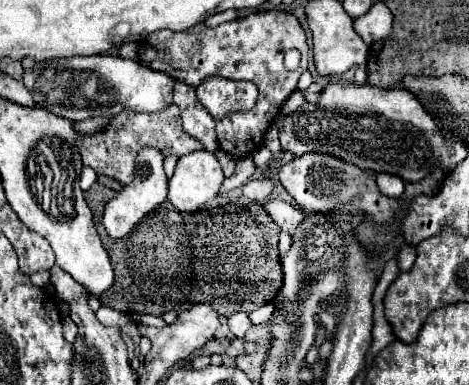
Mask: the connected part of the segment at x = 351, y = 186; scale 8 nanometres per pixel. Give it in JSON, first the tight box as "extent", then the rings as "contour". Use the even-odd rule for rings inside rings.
{"extent":[278,153,400,223],"contour":[[[306,153],[302,157],[292,159],[284,167],[278,169],[278,181],[282,187],[294,197],[294,201],[310,213],[316,211],[348,211],[348,213],[366,213],[376,223],[386,223],[392,219],[394,211],[400,209],[398,199],[386,197],[378,191],[374,173],[362,171],[350,163],[342,163],[340,159],[334,159],[330,155],[318,155],[318,153]]]}

